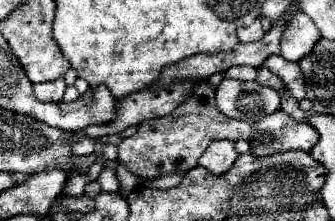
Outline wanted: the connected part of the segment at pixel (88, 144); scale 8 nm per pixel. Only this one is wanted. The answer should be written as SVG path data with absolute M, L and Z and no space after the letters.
M91 137L79 139L79 143L73 145L75 155L91 155L93 151L95 151L95 139L91 139Z

